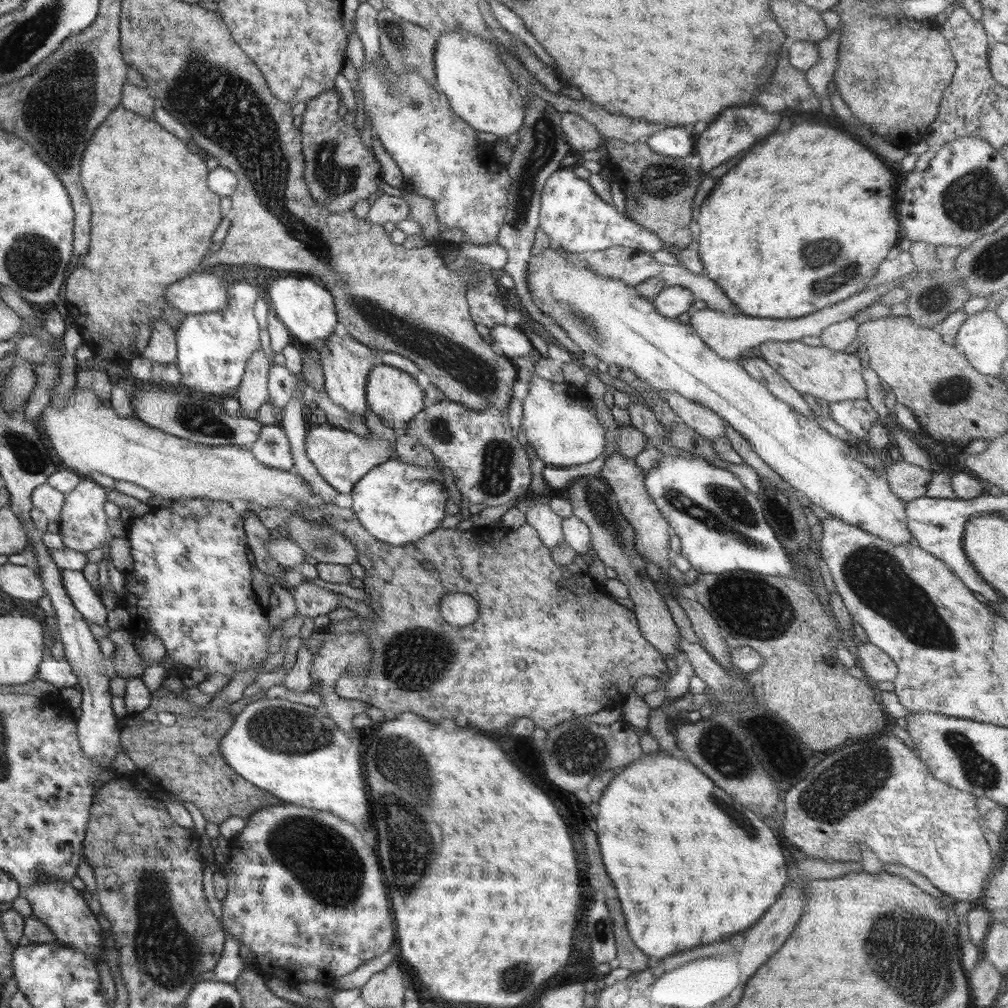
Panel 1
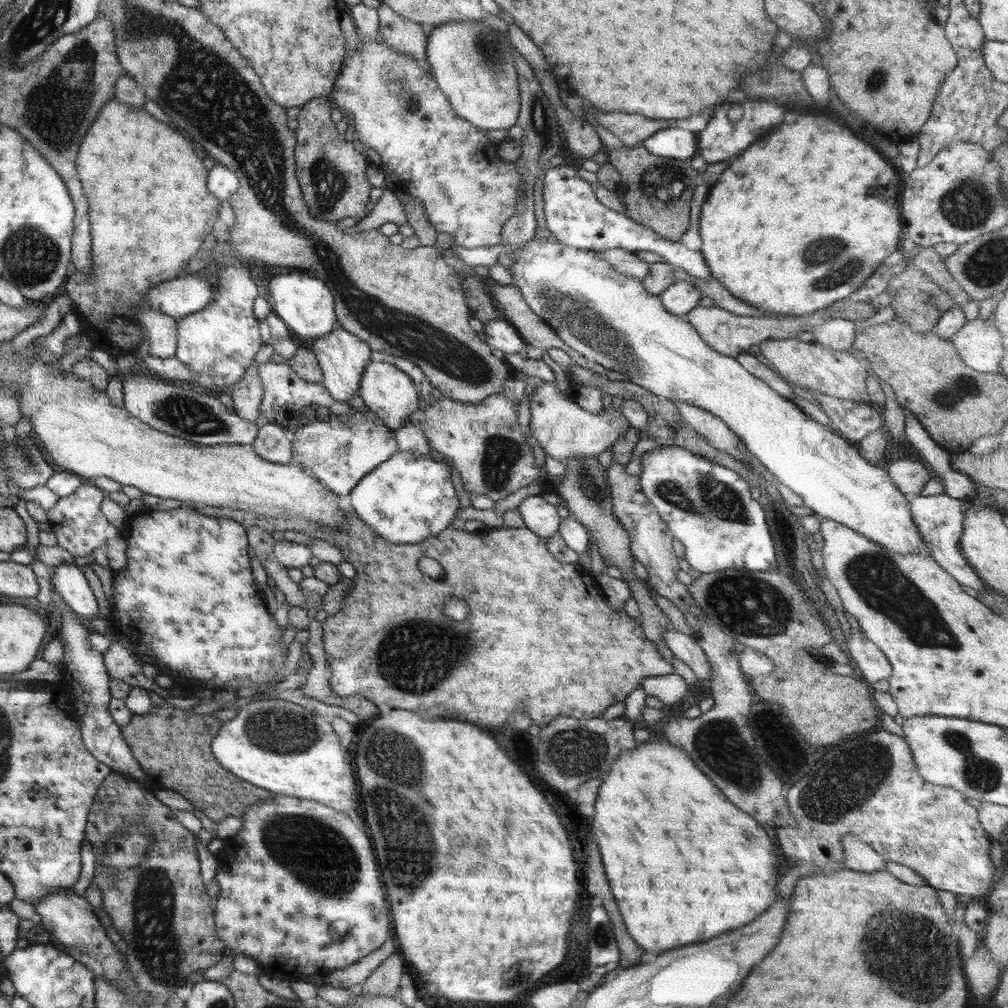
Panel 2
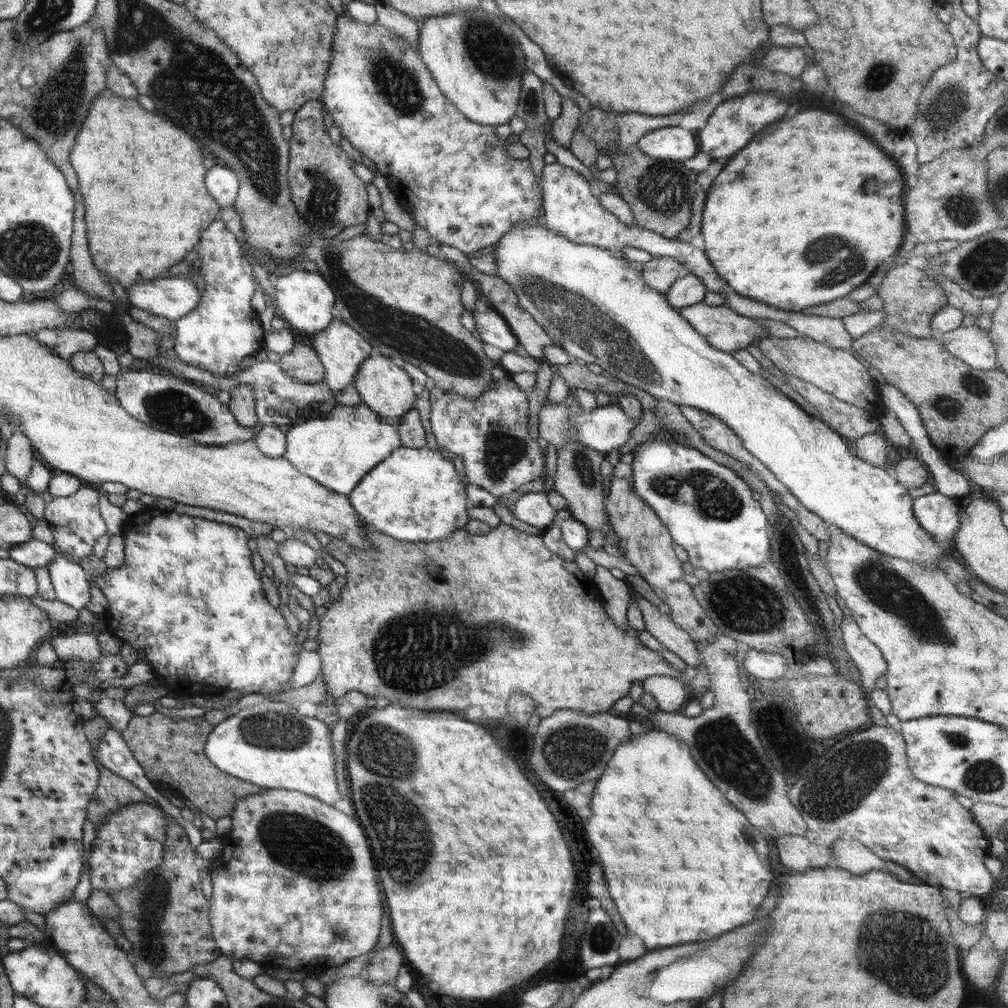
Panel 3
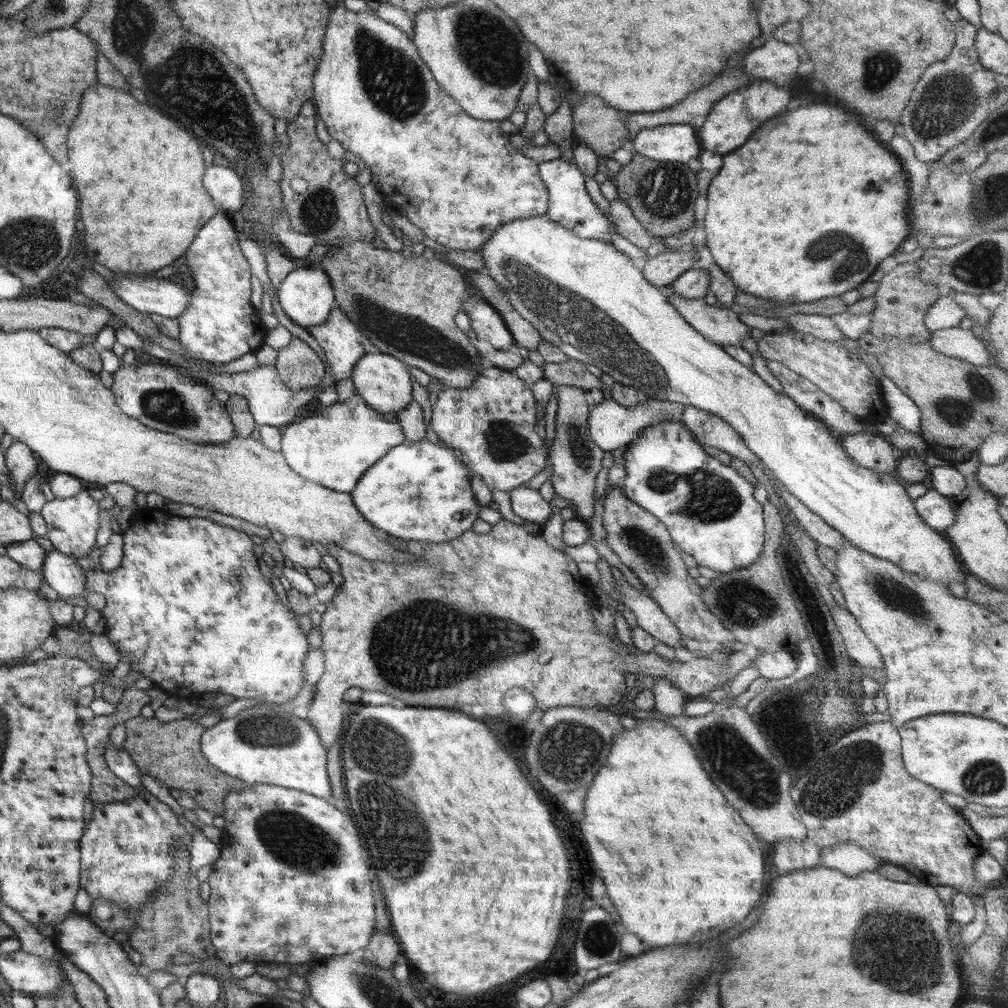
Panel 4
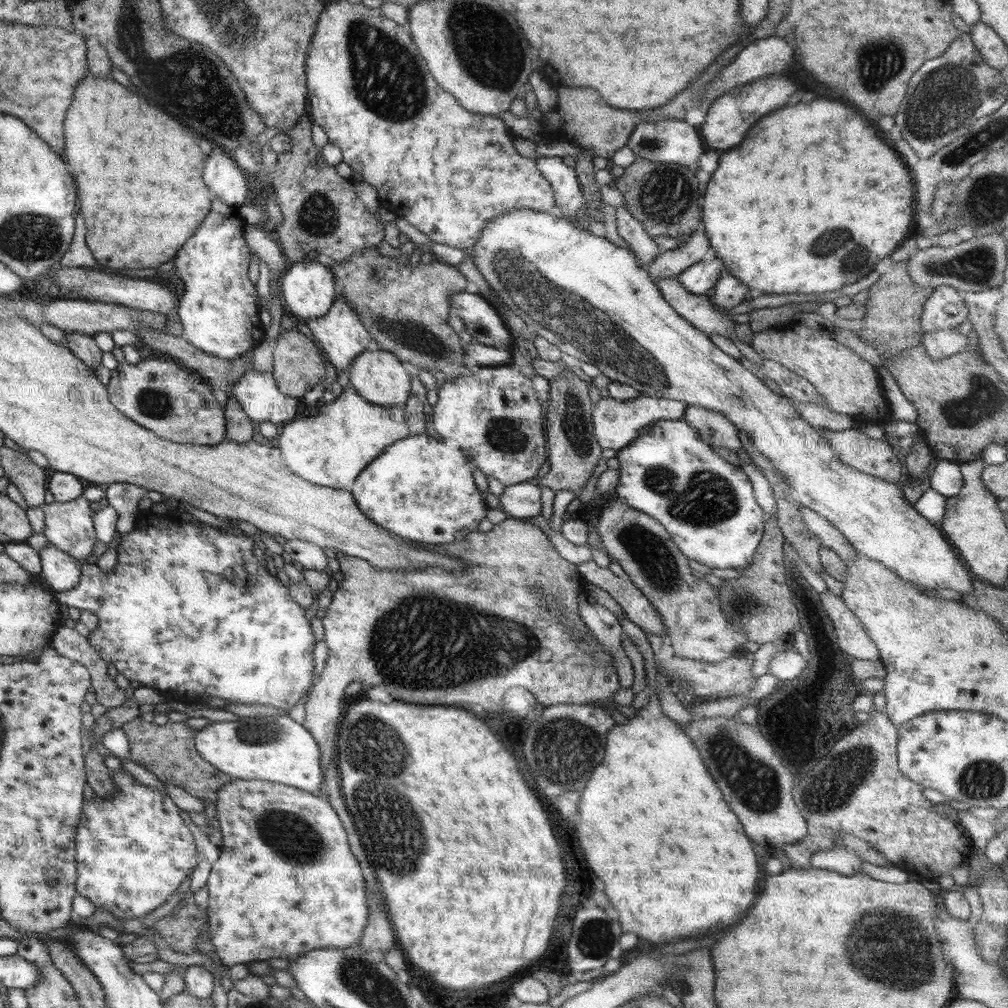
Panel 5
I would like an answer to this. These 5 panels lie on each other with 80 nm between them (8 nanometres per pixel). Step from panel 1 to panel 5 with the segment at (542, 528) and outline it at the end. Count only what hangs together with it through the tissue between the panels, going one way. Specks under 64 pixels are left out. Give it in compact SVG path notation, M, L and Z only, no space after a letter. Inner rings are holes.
M528 481L506 485L499 496L499 508L517 519L531 519L541 513L541 487Z

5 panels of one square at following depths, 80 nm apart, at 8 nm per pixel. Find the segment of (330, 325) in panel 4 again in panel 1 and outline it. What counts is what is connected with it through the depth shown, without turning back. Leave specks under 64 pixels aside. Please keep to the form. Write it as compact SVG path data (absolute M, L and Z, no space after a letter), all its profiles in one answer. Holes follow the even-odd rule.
M330 335L327 339L316 344L319 349L320 365L324 373L324 389L326 394L338 406L362 418L367 407L365 382L368 373L375 365L374 350L362 344L351 336Z

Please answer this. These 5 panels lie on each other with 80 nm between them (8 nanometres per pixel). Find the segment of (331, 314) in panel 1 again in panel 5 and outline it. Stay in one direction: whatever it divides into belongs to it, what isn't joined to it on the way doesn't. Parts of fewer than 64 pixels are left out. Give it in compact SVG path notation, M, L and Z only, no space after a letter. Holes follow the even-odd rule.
M307 256L300 262L289 264L279 284L283 298L285 312L294 320L308 320L320 318L331 310L334 298L336 298L336 284L334 273L329 267L330 260L319 256L319 259L310 259Z

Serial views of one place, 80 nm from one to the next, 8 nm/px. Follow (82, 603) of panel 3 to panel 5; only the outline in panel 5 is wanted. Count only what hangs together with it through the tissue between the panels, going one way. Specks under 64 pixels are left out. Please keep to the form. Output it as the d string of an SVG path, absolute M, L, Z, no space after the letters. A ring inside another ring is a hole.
M50 542L39 551L39 557L41 572L38 578L45 588L59 594L78 586L83 562Z

